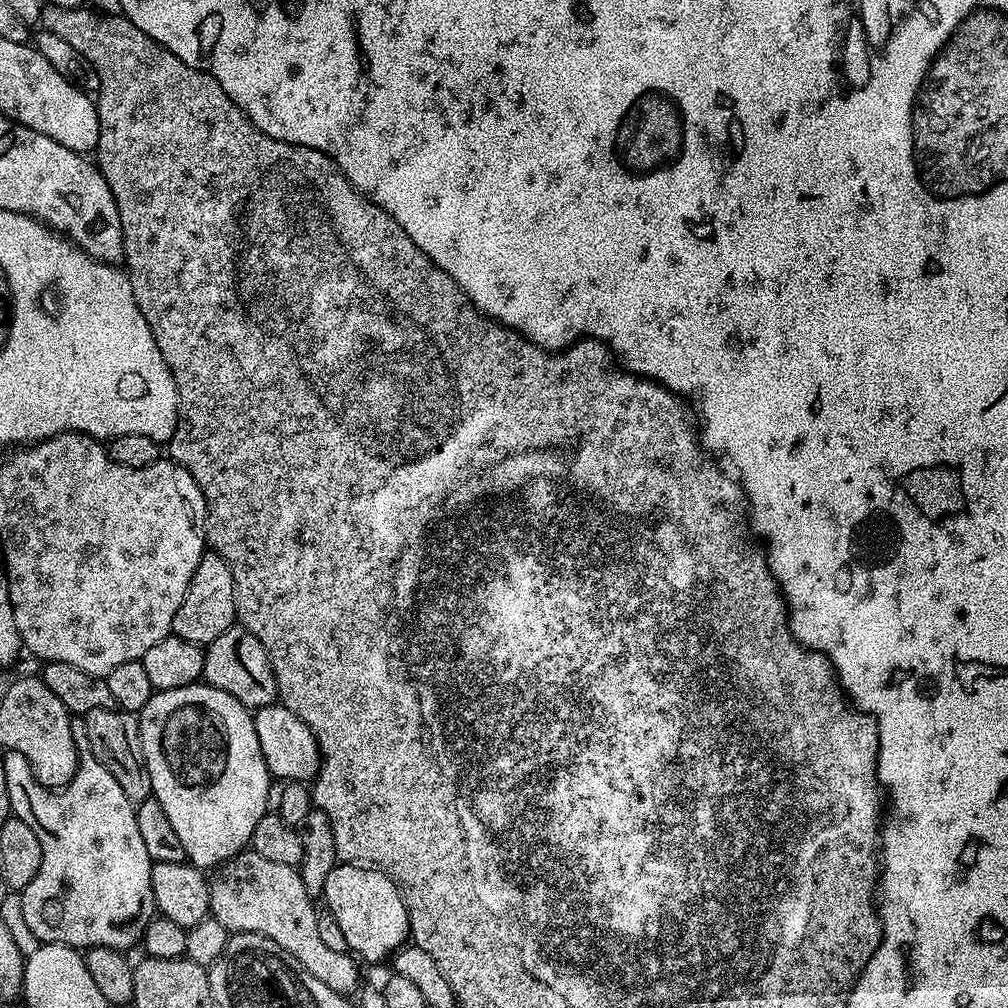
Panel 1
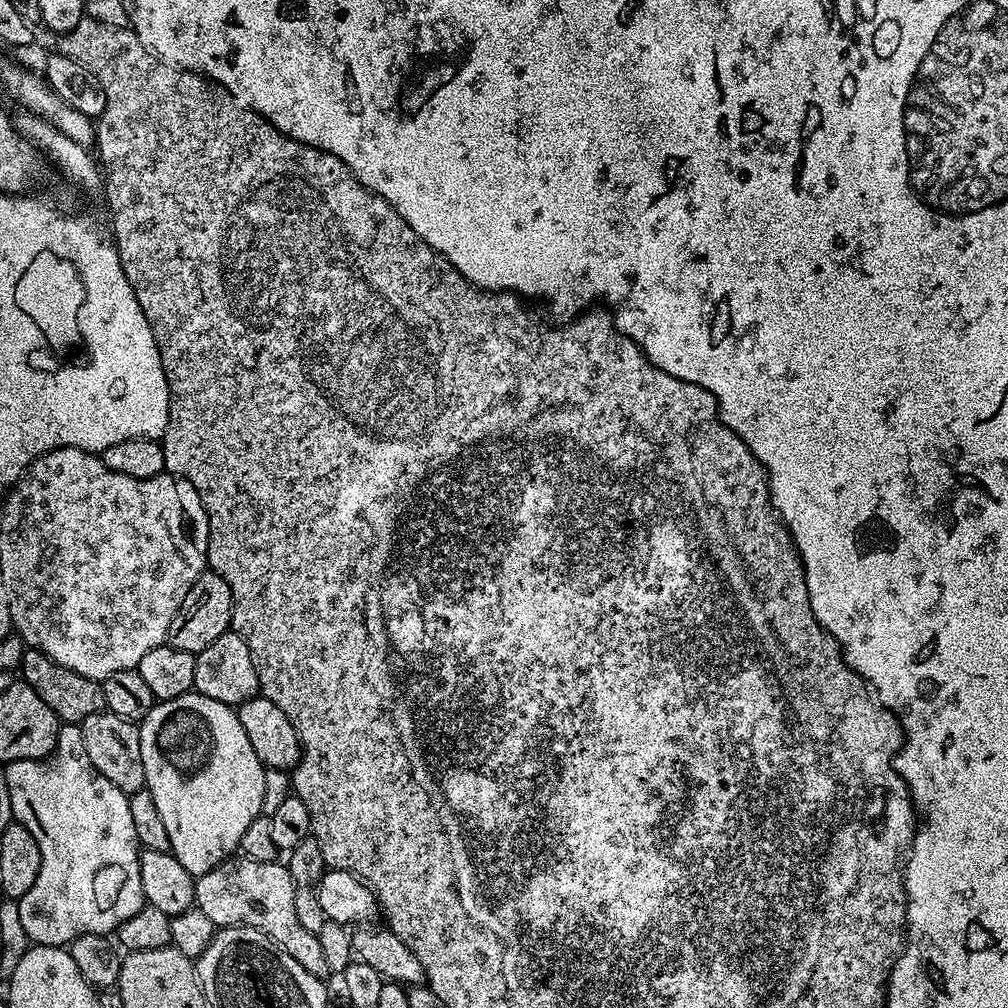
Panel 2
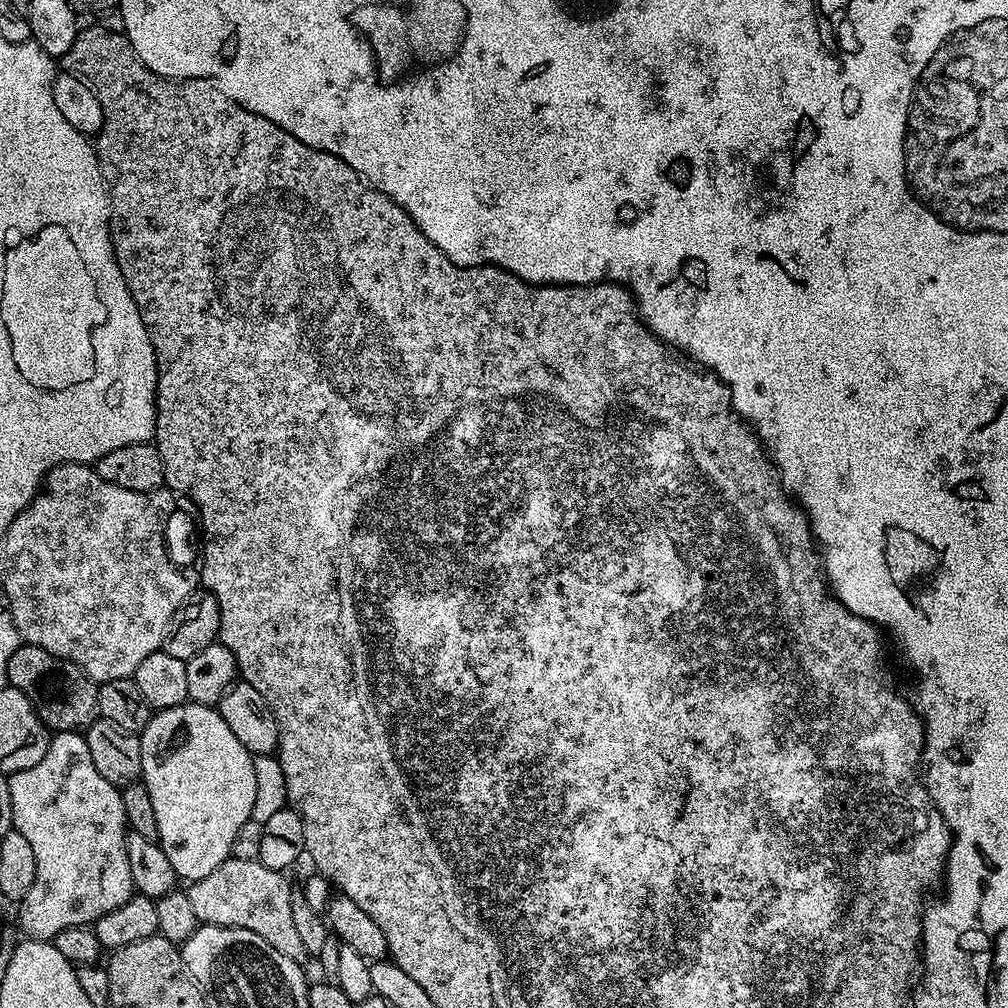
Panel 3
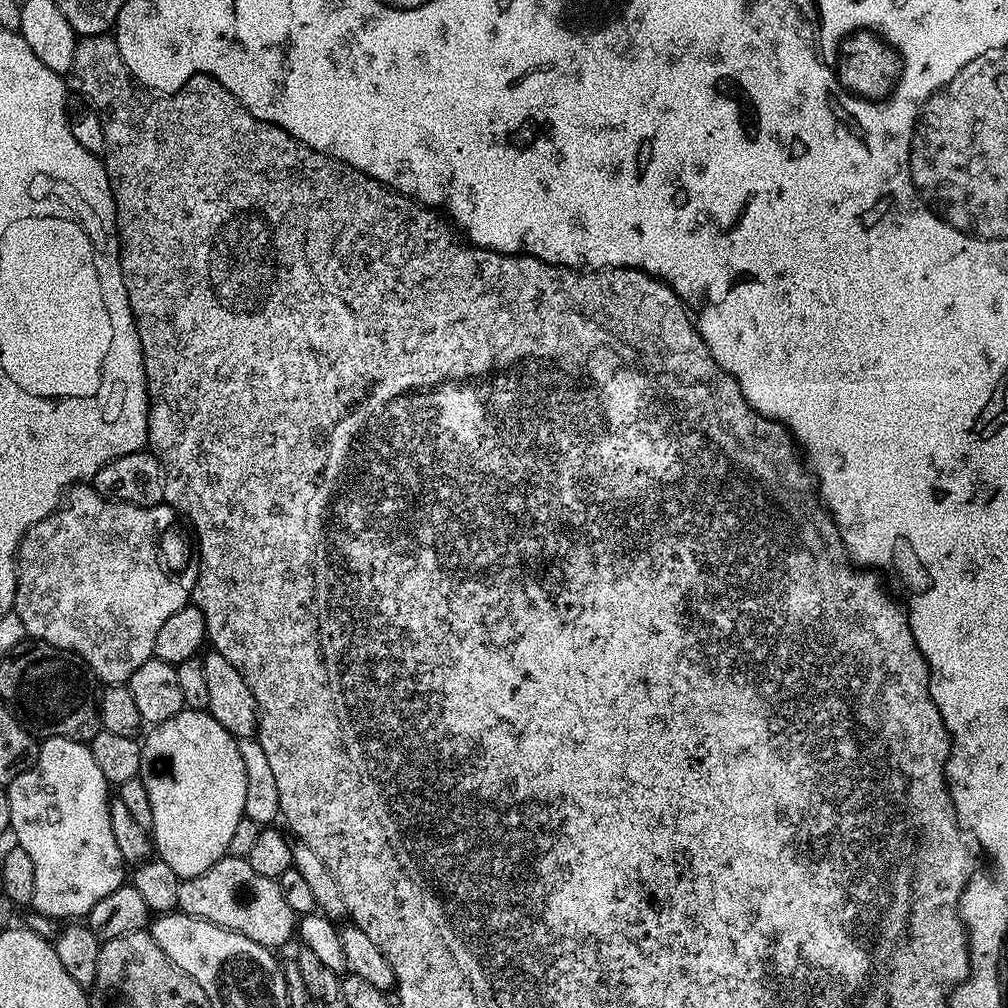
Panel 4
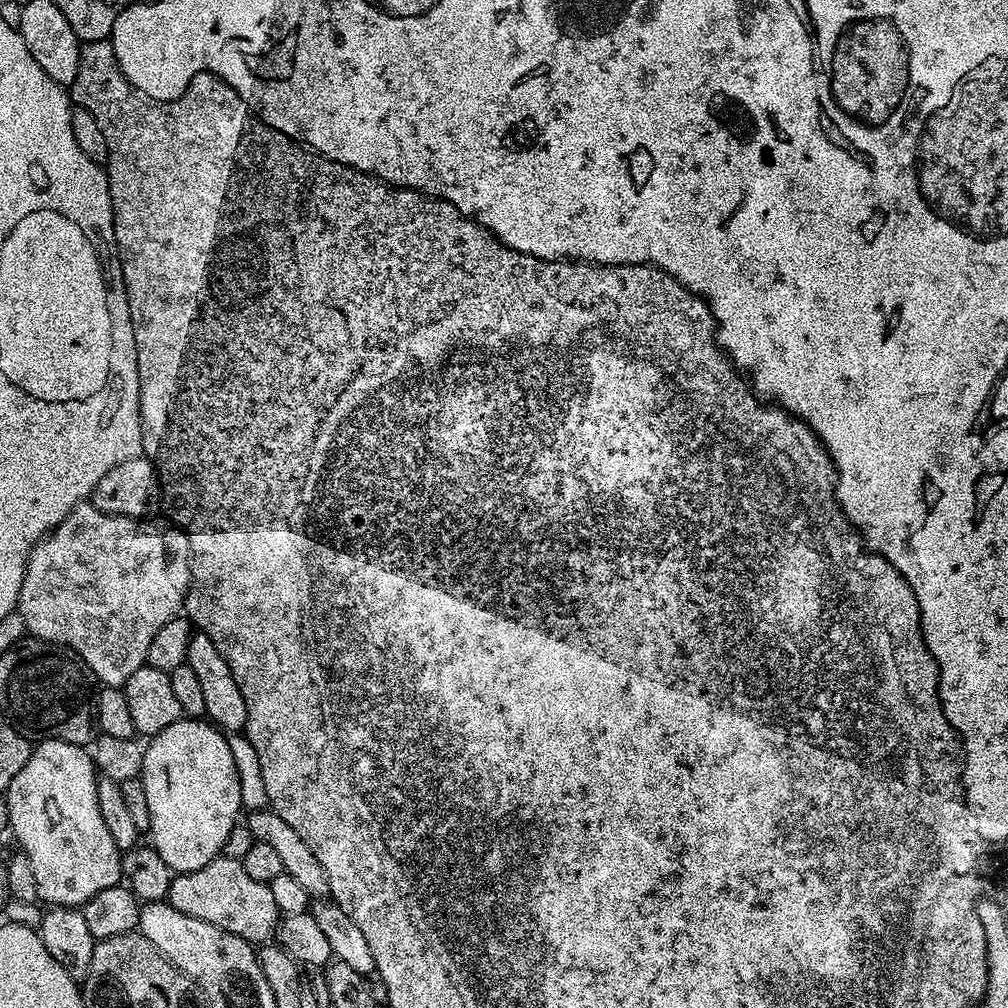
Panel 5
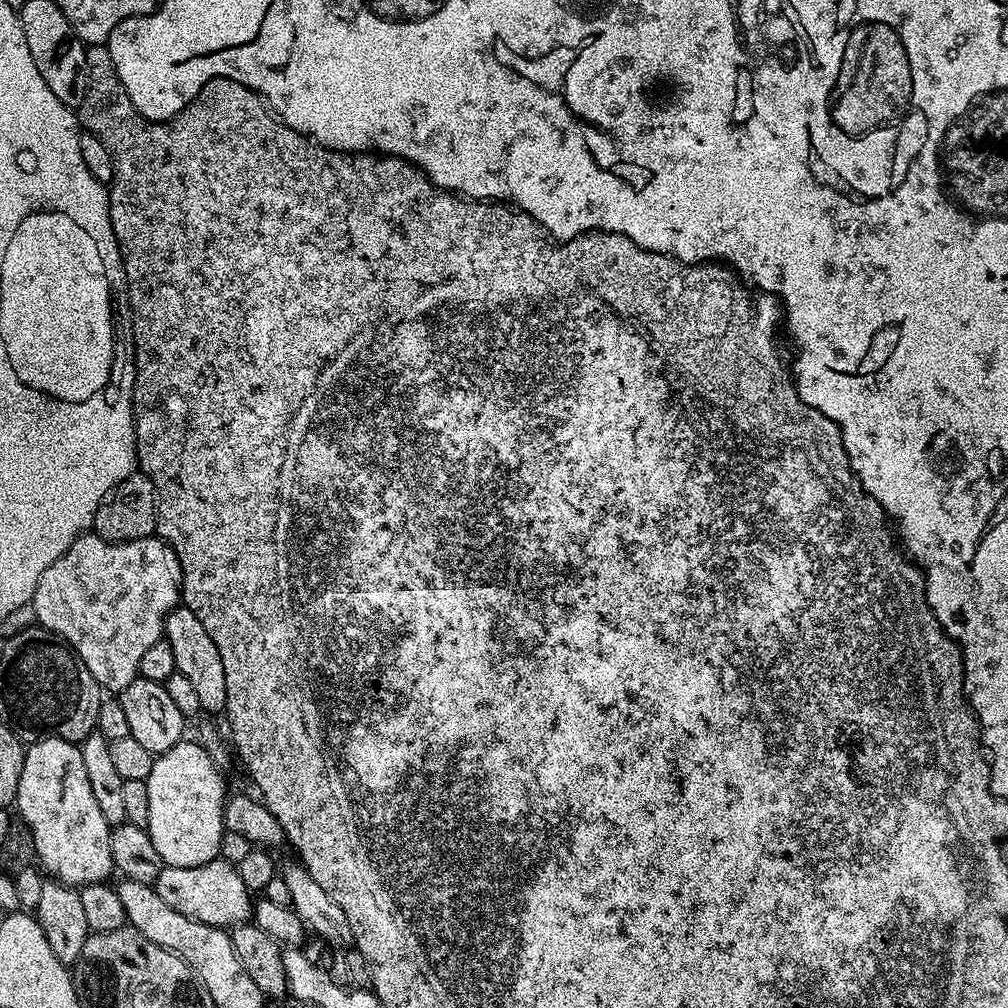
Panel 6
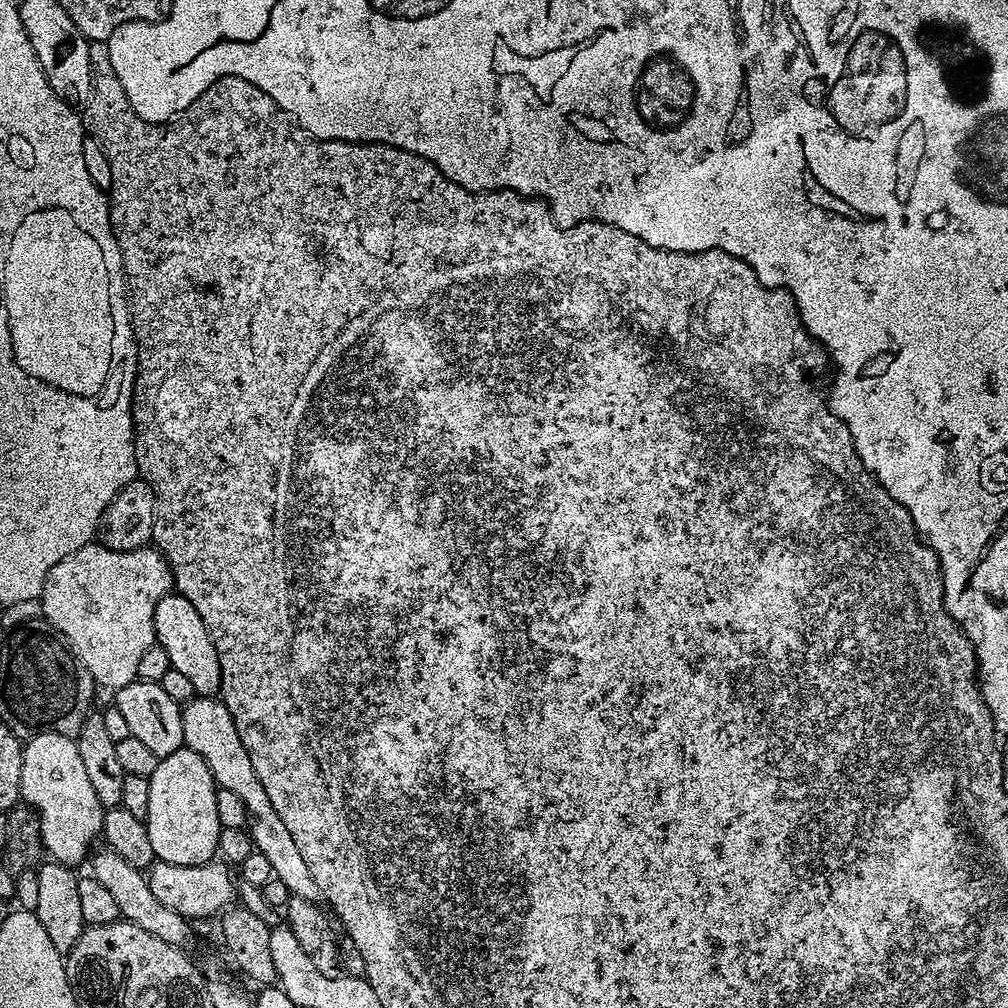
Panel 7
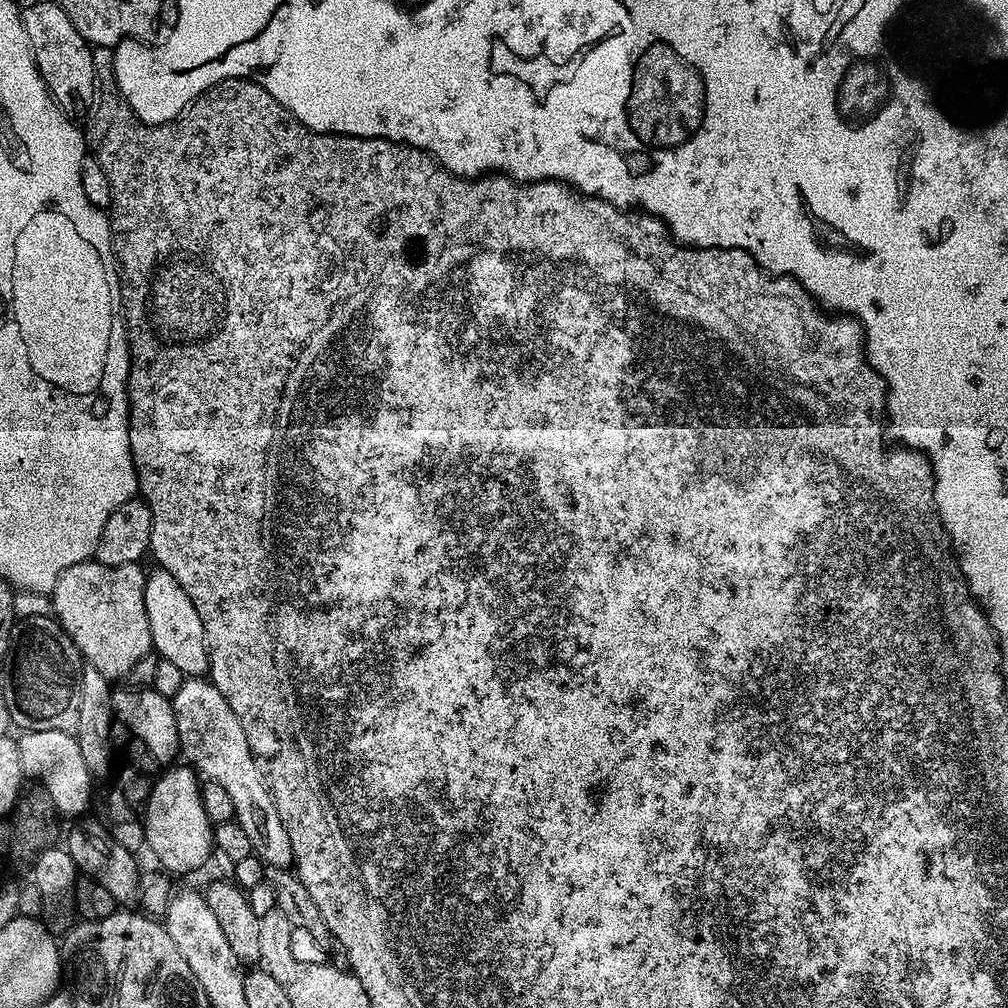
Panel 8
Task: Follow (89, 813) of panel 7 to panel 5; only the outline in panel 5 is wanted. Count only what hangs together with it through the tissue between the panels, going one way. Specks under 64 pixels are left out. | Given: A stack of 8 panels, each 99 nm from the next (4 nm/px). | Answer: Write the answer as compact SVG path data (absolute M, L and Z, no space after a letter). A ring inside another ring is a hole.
M42 740L33 747L26 766L22 766L10 782L6 793L12 823L10 832L20 843L19 851L28 856L30 866L34 866L38 897L45 900L45 905L82 906L94 898L94 894L121 883L122 852L116 847L114 838L110 838L106 822L102 822L102 810L98 810L97 779L98 771L87 747L61 740Z

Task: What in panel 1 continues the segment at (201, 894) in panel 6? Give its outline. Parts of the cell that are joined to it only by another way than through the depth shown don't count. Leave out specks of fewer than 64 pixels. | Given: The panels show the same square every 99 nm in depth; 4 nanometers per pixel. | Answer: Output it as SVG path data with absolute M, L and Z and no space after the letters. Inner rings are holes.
M245 850L238 853L234 859L219 865L215 869L214 875L208 886L212 907L210 916L223 928L227 928L229 933L257 932L278 942L278 946L282 946L282 950L286 950L286 954L294 957L306 971L314 974L314 978L318 978L318 982L330 986L330 990L334 990L339 996L351 997L361 987L359 968L361 965L348 952L338 953L330 950L318 935L318 908L312 905L315 904L313 897L308 895L299 871L293 865L270 862L266 858L262 858L262 854Z

